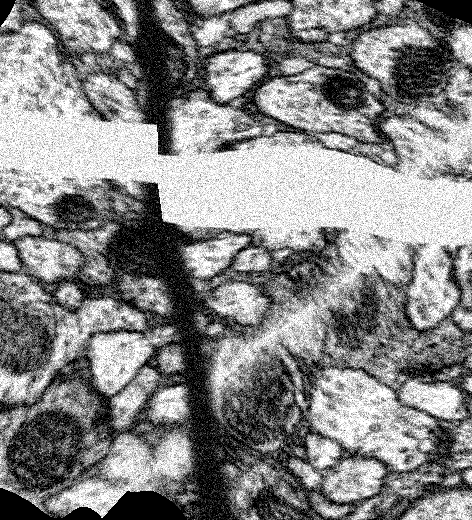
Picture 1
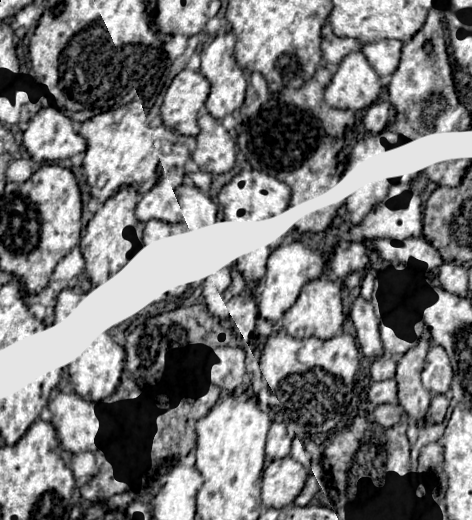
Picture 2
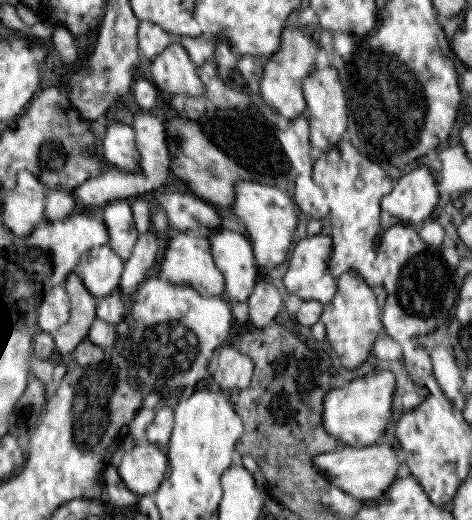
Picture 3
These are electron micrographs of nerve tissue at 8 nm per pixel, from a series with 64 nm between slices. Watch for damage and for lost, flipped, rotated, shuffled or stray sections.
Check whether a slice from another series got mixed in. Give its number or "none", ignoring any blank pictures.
none

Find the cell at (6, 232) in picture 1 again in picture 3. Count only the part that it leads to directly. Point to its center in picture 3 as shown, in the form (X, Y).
(201, 48)

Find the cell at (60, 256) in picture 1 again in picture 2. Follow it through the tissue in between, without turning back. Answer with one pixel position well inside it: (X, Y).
(355, 85)

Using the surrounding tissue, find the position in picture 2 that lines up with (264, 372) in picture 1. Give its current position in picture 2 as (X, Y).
(292, 388)

